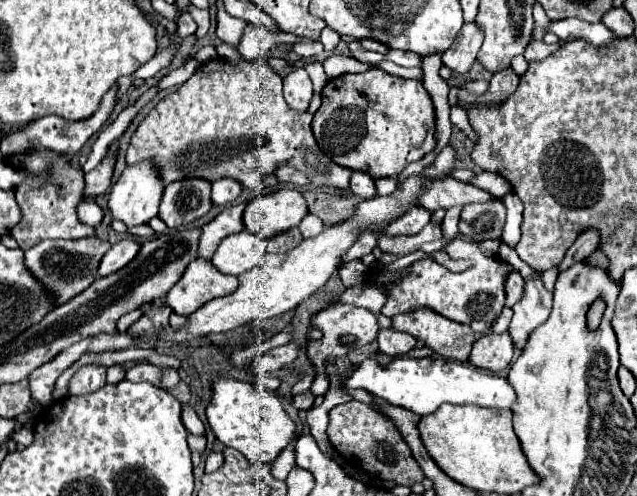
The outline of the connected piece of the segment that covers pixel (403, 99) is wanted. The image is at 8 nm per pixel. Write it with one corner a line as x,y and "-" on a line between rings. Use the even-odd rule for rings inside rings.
370,69
358,75
340,75
330,79
322,89
322,107
314,115
312,131
318,147
338,165
352,171
364,171
370,177
392,177
404,171
412,161
434,149
434,105
422,81
388,75
380,69

